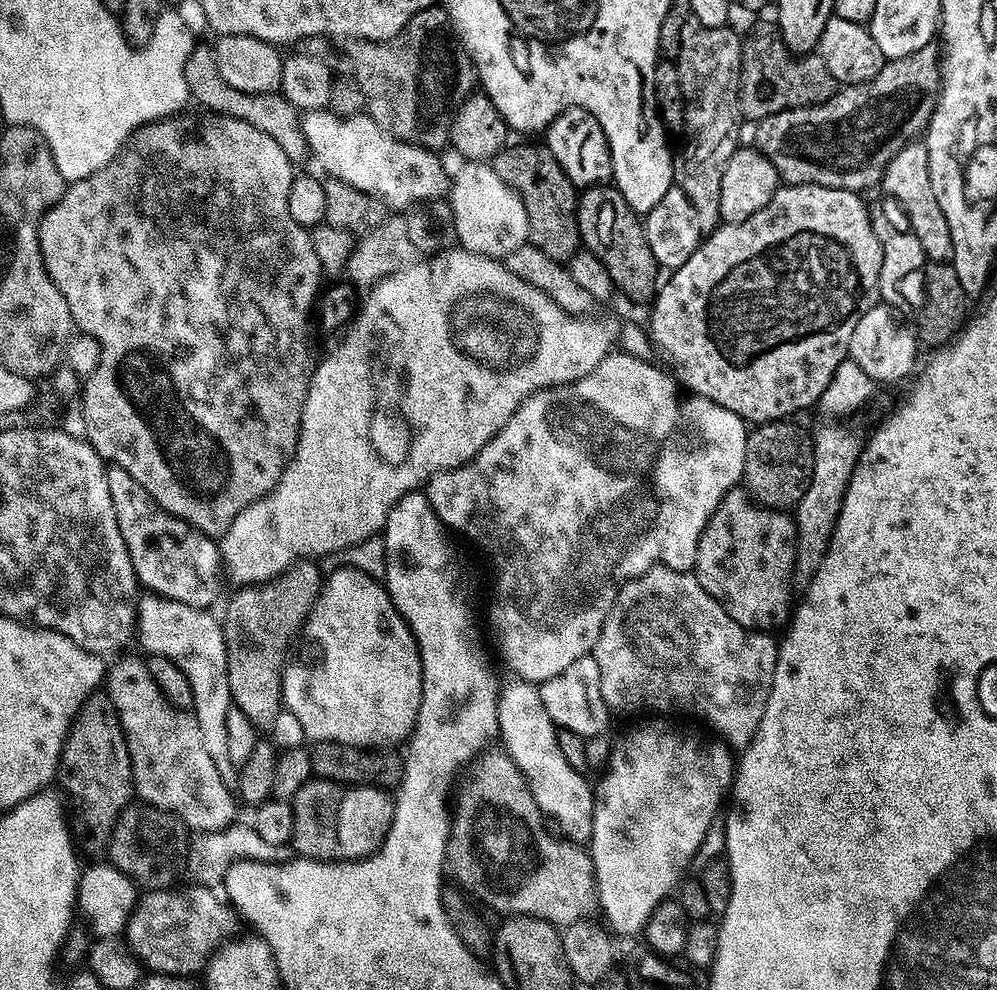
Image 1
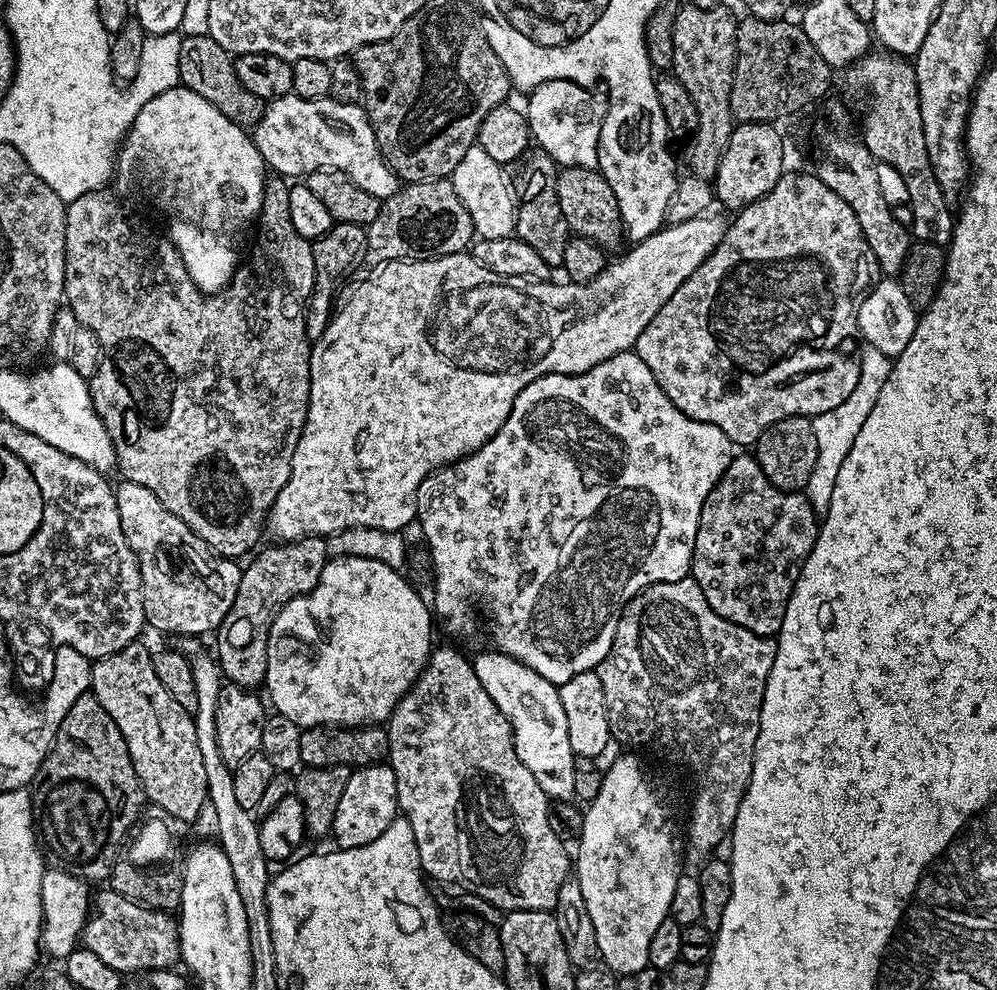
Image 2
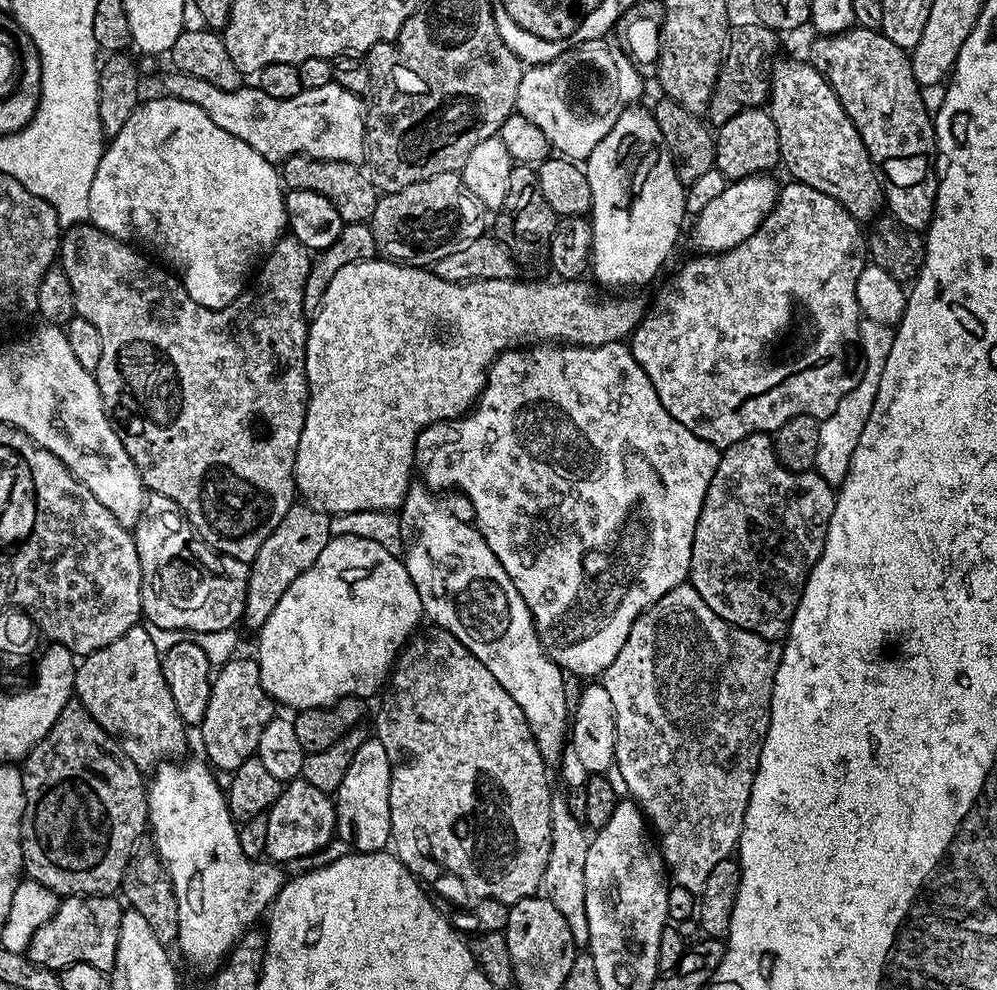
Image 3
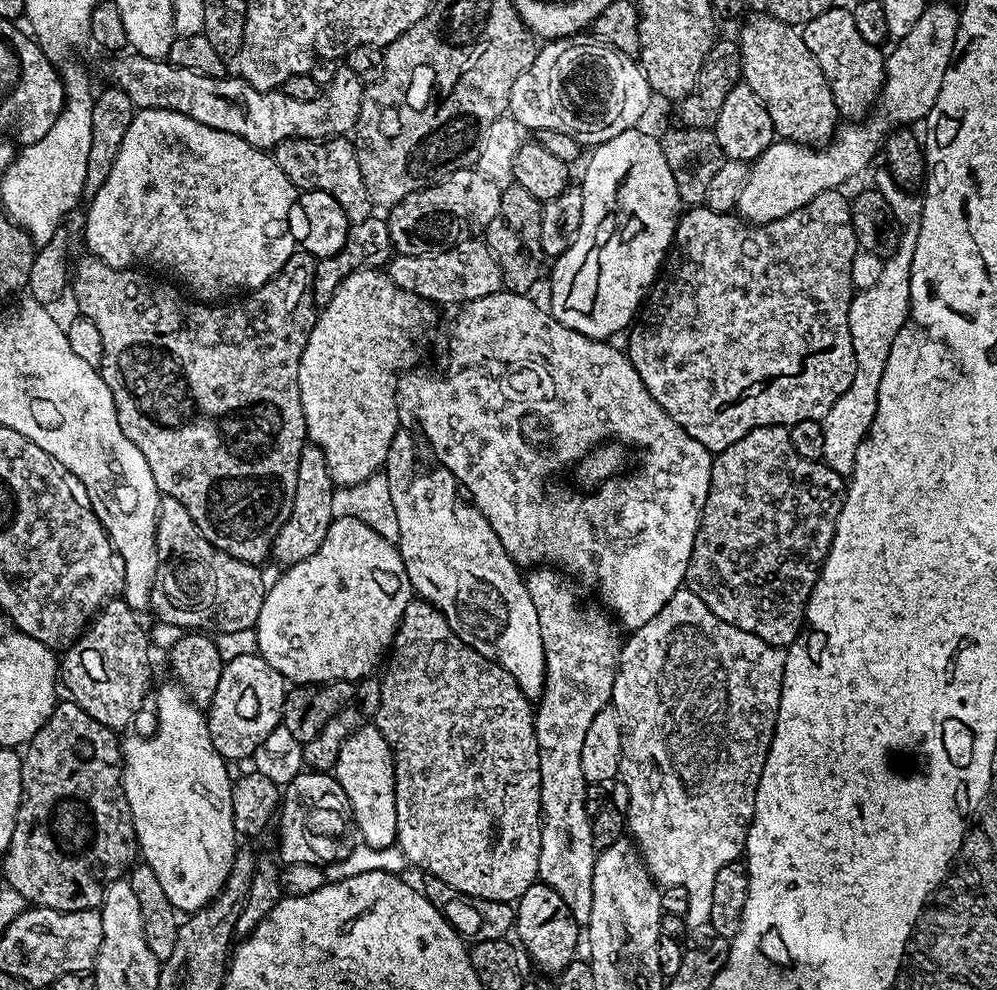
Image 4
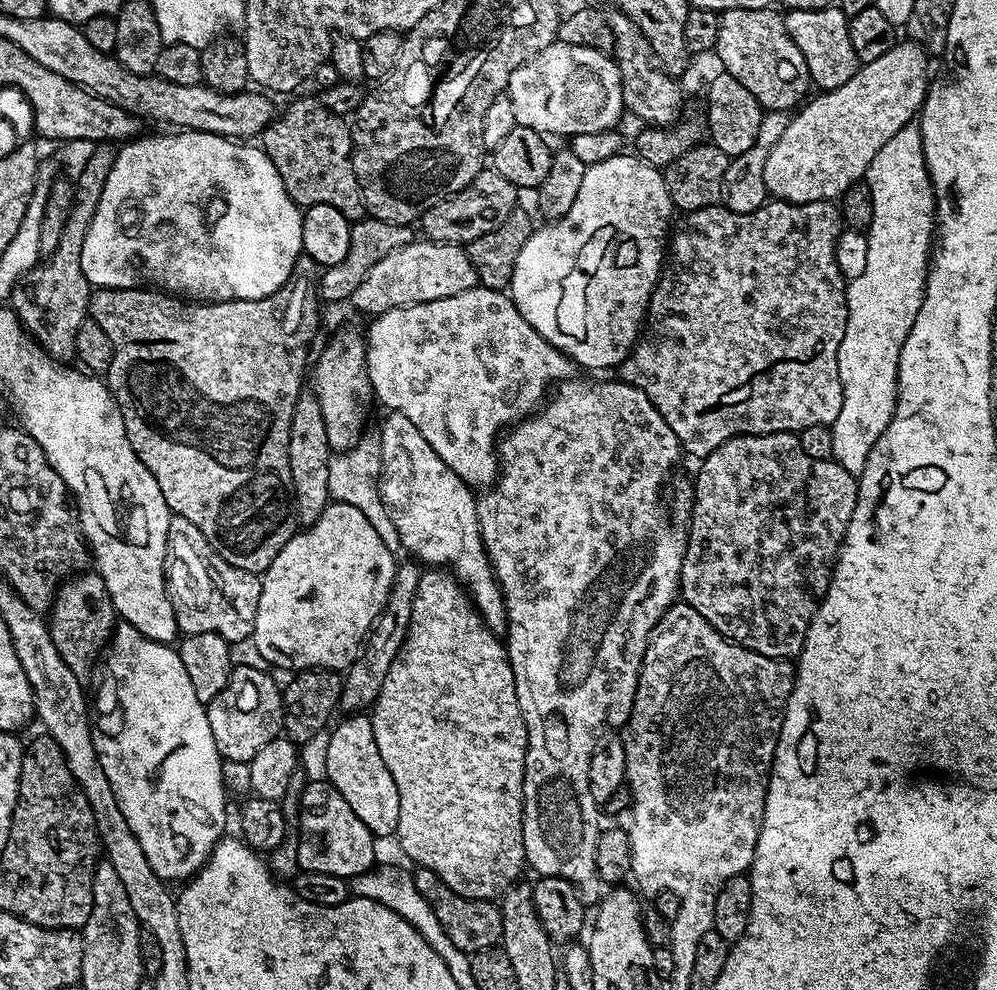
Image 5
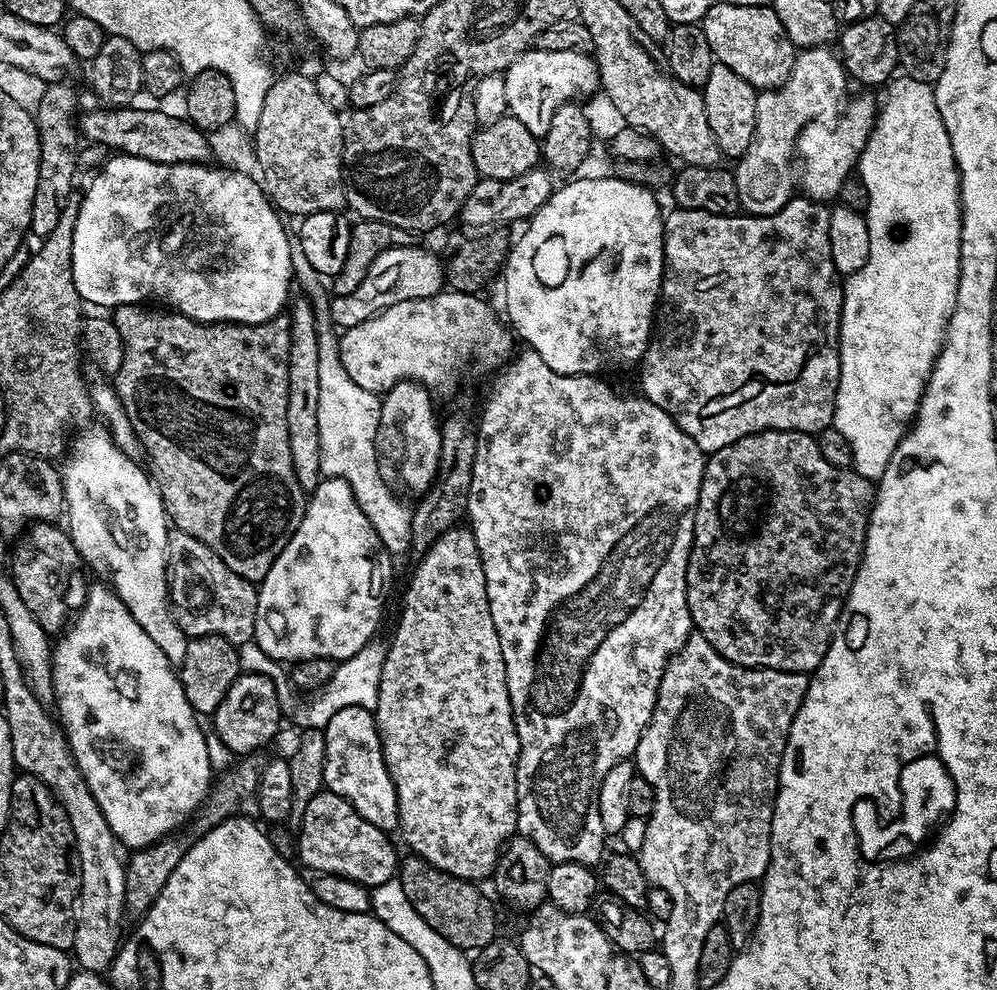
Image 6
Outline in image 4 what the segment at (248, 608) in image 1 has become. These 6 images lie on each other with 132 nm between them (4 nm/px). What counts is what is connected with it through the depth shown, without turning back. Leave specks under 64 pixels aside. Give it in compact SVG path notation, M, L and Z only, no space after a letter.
M305 443L298 466L298 486L294 486L294 506L290 510L290 518L282 530L278 530L270 549L273 561L276 559L280 566L297 564L310 558L310 554L322 546L322 538L326 538L334 519L330 510L333 491L334 485L328 473L324 451L314 443Z

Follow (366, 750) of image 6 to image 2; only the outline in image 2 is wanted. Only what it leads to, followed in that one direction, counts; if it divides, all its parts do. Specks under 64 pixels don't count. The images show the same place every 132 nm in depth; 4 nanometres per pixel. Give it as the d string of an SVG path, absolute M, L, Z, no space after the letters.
M387 762L378 764L367 764L365 768L357 768L353 771L352 776L346 782L346 790L342 790L342 799L338 801L338 810L334 814L334 822L332 823L331 839L336 839L335 842L342 848L357 848L358 846L366 846L366 842L374 842L374 838L378 838L382 834L382 830L386 830L386 826L390 826L392 820L397 819L398 805L396 802L396 775L392 769L392 765Z

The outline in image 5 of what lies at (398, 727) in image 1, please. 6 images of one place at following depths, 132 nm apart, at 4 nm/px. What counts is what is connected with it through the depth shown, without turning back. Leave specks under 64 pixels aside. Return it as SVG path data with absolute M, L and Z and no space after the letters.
M330 502L314 523L297 531L278 550L278 558L262 573L258 618L254 618L251 639L265 665L291 670L326 668L347 670L356 661L364 639L372 629L378 614L384 609L396 573L397 557L393 549L382 542L378 530L355 506Z

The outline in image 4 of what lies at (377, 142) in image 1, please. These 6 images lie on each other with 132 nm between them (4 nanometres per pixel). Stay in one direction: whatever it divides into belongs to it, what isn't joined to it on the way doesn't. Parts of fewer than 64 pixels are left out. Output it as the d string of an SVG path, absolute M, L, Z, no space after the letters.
M120 54L112 64L111 83L121 88L137 108L174 110L226 134L234 134L255 148L275 149L283 140L331 140L344 138L356 127L365 85L346 66L336 69L336 76L310 102L294 102L283 91L259 92L246 81L213 78L194 70L182 70L167 59L151 60L135 54Z

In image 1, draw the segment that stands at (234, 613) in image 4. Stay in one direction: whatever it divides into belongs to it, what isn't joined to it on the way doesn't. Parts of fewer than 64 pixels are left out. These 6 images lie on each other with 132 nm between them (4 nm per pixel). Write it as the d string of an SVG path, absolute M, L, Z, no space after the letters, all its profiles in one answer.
M112 466L107 469L107 474L118 530L126 542L137 581L143 587L145 584L149 593L201 610L211 609L211 604L220 596L220 576L222 580L217 541L158 507L126 470Z

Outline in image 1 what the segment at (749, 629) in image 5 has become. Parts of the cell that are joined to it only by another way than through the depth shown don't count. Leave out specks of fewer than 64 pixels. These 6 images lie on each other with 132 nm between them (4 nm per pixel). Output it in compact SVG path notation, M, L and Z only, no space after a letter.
M737 486L731 488L724 495L722 502L714 510L714 514L706 522L706 526L702 530L702 534L698 538L698 546L696 547L696 562L694 565L694 575L698 583L704 587L706 594L713 596L716 601L726 610L726 614L730 614L730 618L734 618L734 622L738 622L744 628L751 628L754 632L771 633L772 628L783 629L790 619L790 609L794 604L794 596L792 600L792 588L794 589L794 569L796 567L796 522L795 519L787 511L777 510L774 508L764 507L752 499L743 487Z

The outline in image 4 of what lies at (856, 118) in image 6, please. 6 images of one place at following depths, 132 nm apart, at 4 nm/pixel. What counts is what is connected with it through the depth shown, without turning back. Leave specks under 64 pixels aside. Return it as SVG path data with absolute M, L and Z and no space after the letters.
M929 3L924 9L922 18L914 22L910 34L895 41L896 49L892 53L890 51L887 53L884 62L884 83L878 93L880 109L877 110L876 117L873 120L864 118L859 122L848 122L837 127L832 139L827 141L823 150L816 146L793 144L790 140L777 139L757 160L751 161L748 177L738 194L735 211L749 225L769 224L806 206L806 202L810 202L818 194L839 189L844 186L840 184L846 183L851 176L858 175L875 156L878 156L886 137L893 129L897 126L912 126L915 120L923 121L930 114L934 106L934 98L938 98L938 90L942 90L942 78L952 61L954 42L959 29L960 13L955 7L952 9L948 4Z

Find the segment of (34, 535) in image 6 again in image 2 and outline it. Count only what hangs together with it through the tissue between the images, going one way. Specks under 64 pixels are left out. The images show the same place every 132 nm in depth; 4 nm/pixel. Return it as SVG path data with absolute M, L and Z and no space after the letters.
M140 643L127 644L122 650L95 661L90 691L102 702L102 710L114 718L114 726L122 730L147 803L157 804L165 812L161 813L173 821L192 820L208 798L206 766L202 763L202 750L198 750L196 722L193 713L182 710L170 698L166 686L158 682L152 652Z

